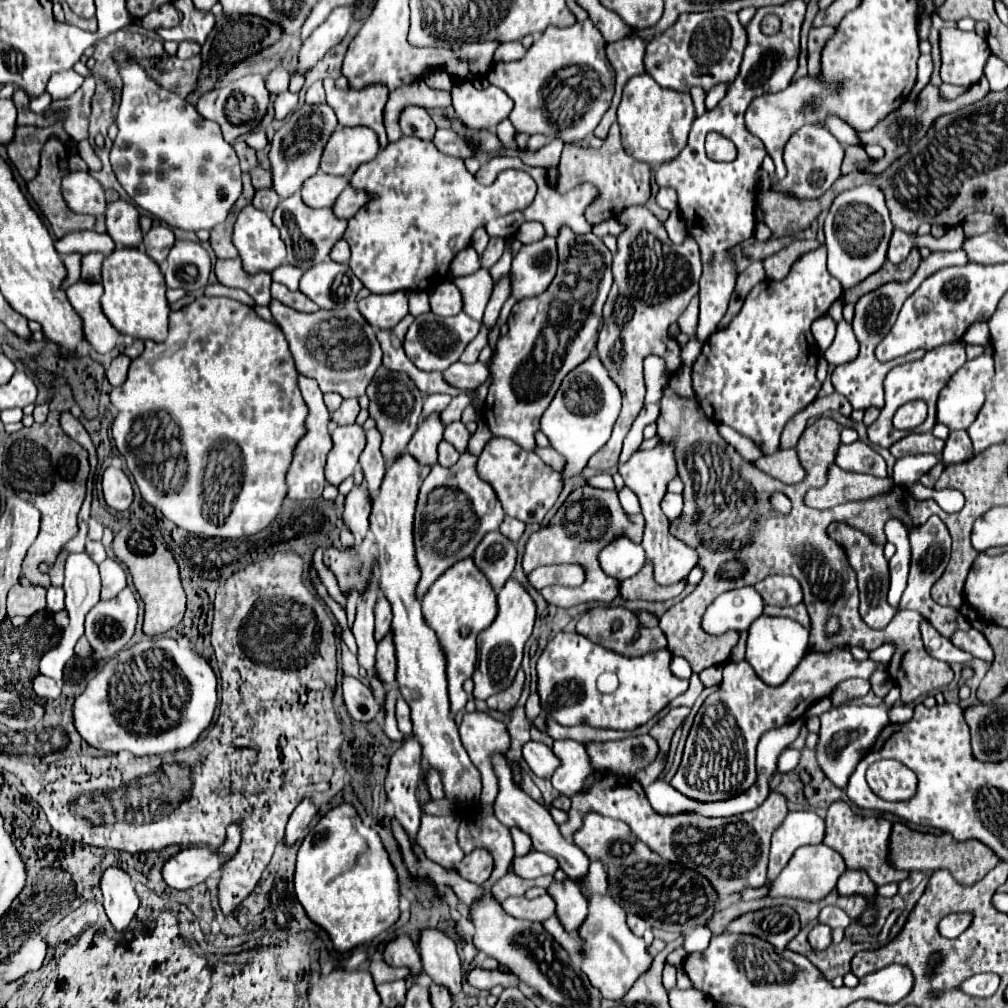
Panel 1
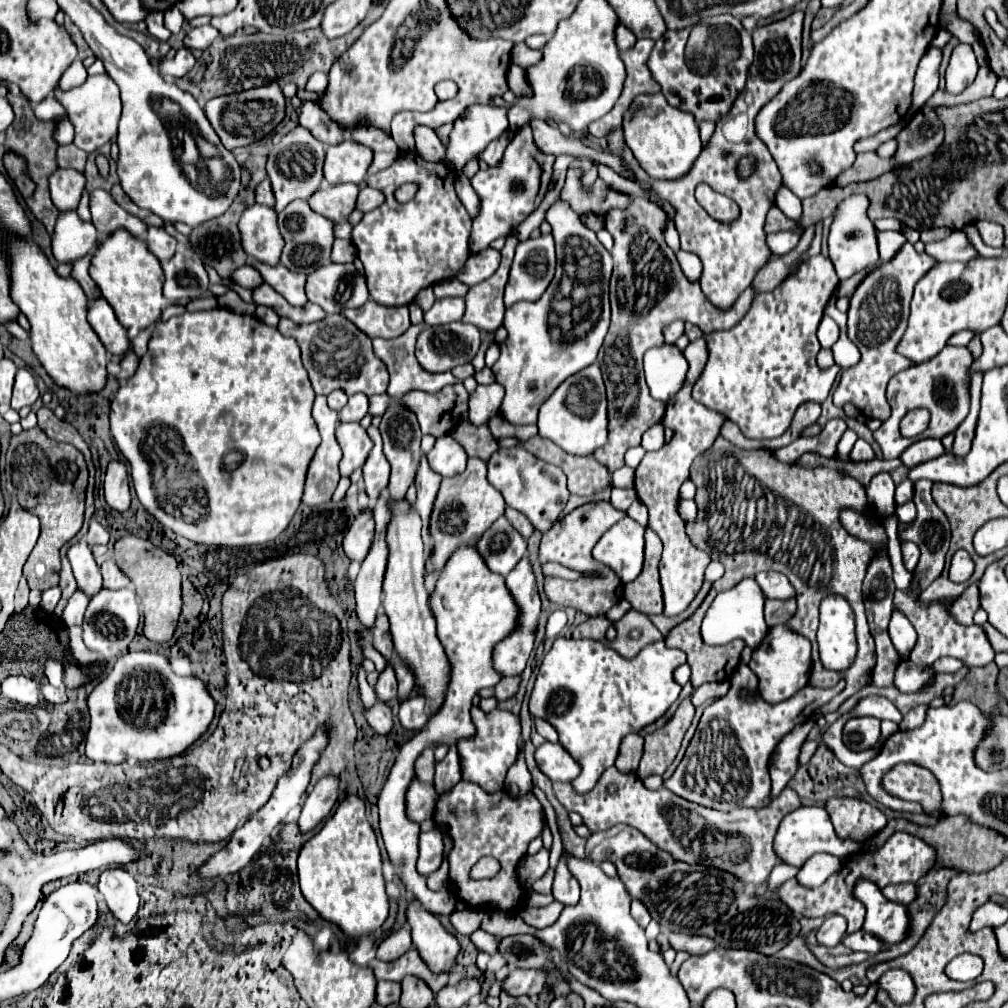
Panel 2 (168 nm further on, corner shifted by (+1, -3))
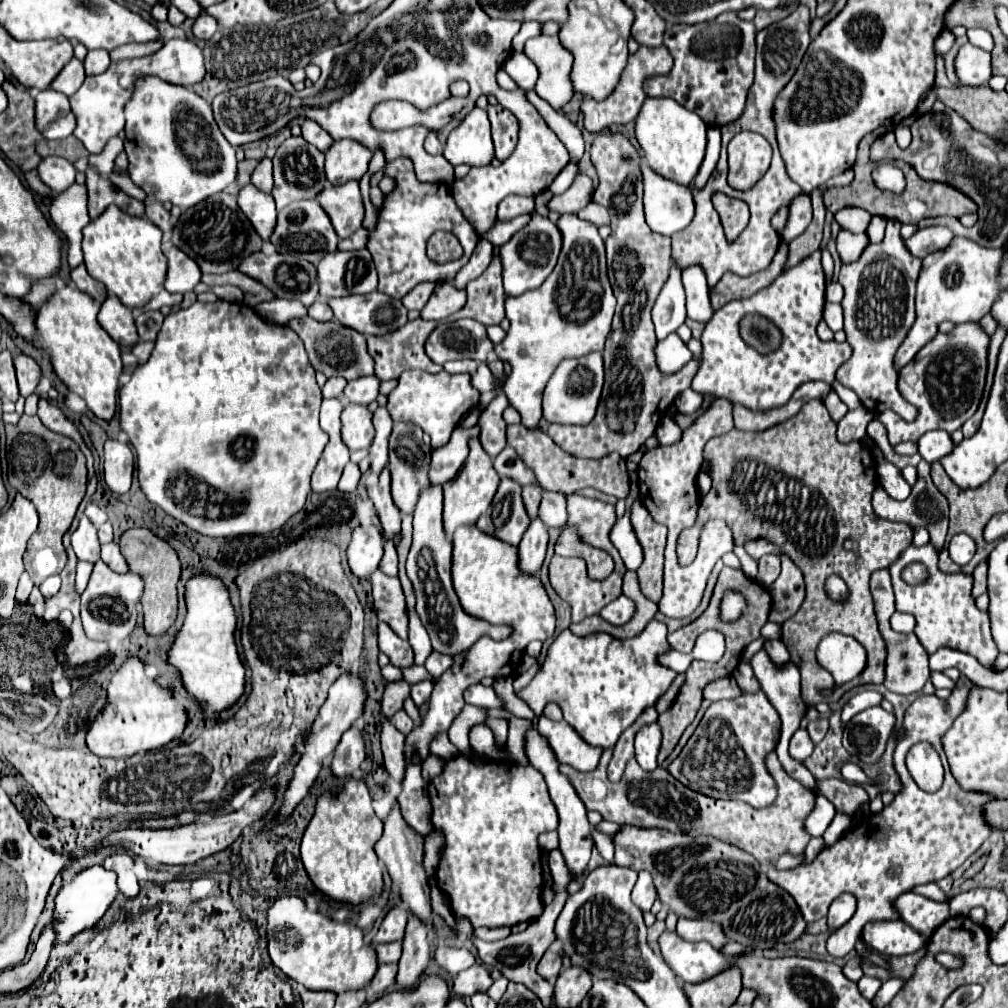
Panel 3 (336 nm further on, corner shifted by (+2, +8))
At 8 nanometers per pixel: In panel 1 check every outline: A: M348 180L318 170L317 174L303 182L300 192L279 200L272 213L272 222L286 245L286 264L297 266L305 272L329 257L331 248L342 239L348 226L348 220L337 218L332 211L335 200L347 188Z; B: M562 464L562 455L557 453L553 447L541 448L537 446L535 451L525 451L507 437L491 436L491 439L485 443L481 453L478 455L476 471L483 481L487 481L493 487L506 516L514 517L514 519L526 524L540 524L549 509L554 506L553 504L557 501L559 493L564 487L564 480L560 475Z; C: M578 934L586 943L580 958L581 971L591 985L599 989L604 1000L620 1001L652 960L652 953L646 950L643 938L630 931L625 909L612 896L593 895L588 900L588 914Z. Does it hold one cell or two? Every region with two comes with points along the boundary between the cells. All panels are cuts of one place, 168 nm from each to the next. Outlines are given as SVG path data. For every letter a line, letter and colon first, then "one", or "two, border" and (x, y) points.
A: two, border (300, 192), (301, 199), (308, 206), (331, 208)
B: two, border (533, 451), (546, 463), (559, 472)
C: one

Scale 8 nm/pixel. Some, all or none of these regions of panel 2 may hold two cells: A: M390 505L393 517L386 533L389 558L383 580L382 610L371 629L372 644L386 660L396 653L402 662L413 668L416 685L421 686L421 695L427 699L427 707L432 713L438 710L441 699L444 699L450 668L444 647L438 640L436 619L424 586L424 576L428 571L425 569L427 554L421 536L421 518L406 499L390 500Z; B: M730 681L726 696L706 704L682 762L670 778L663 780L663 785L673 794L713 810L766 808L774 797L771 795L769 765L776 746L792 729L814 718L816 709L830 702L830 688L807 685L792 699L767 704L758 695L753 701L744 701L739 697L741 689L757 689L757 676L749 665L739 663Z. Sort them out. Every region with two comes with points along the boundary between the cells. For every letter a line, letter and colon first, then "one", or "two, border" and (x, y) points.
A: two, border (380, 611), (388, 619), (389, 631), (395, 652)
B: one

